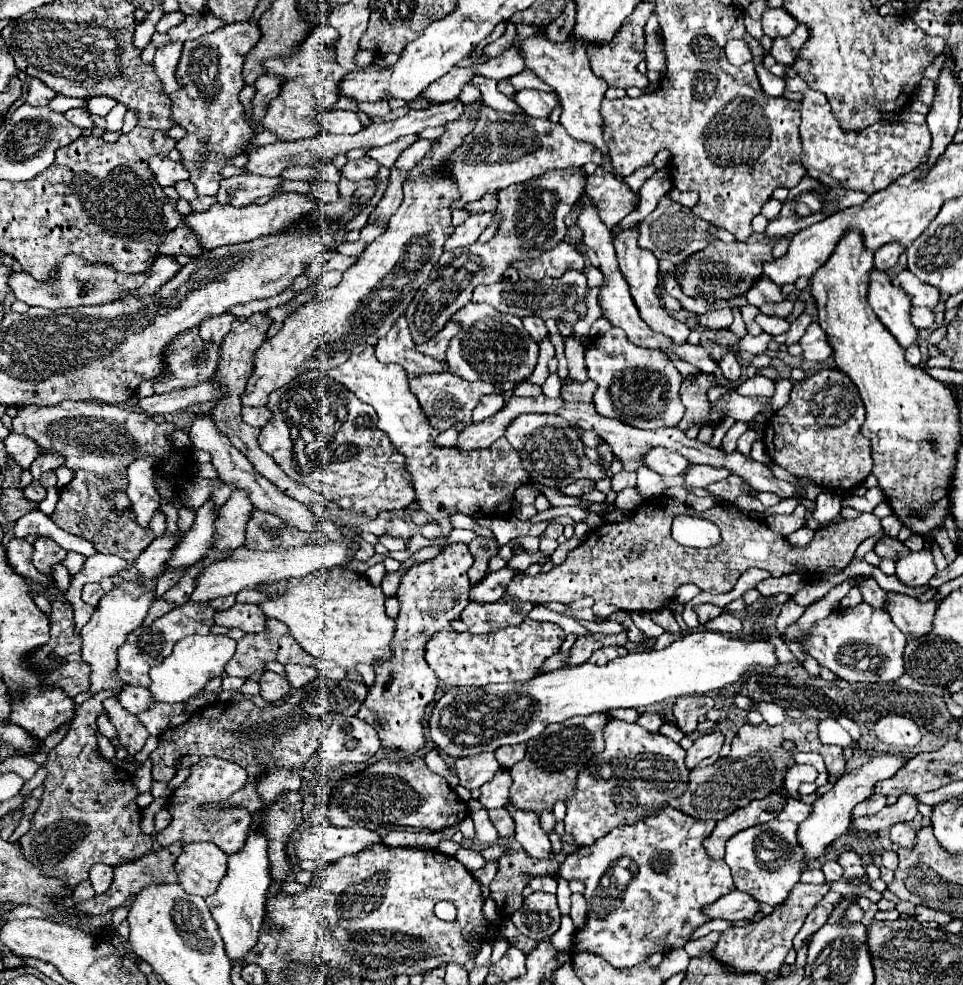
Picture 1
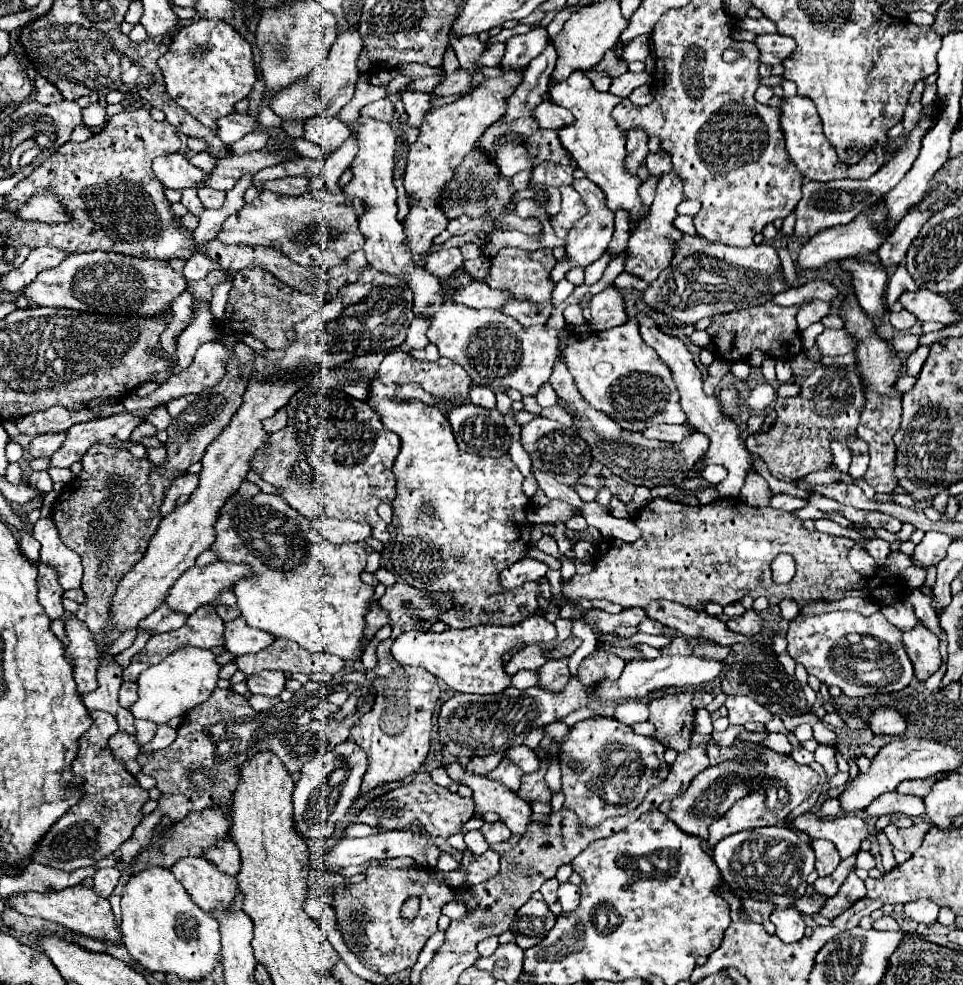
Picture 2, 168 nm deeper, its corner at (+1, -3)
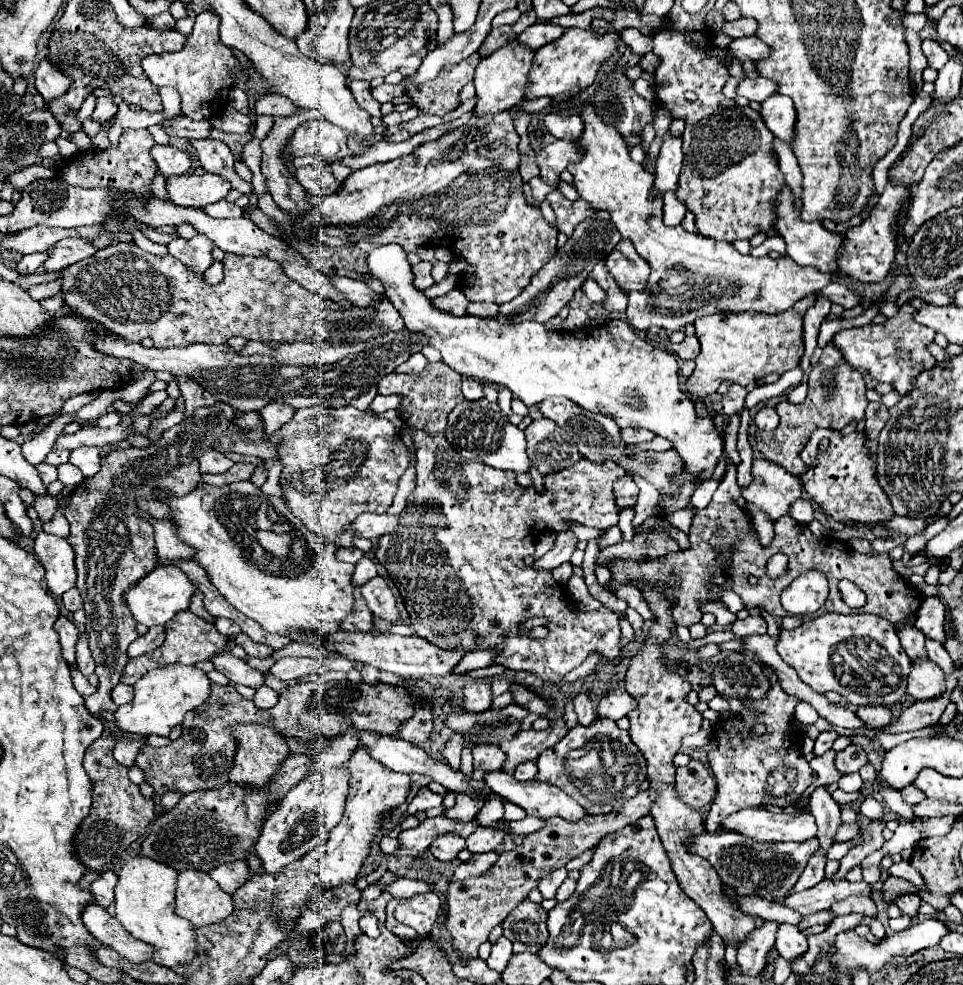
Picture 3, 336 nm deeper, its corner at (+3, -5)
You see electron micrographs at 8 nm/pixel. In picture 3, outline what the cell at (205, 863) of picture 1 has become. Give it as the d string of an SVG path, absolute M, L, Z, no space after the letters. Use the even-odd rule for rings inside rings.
M185 870L177 882L175 914L193 922L195 928L203 928L231 916L233 898L207 872Z

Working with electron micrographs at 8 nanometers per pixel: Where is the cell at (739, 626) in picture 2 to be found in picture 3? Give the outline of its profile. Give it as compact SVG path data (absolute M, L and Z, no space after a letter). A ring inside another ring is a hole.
M747 616L745 620L737 620L731 630L737 636L753 636L753 634L765 634L767 632L767 624L763 620L763 616Z

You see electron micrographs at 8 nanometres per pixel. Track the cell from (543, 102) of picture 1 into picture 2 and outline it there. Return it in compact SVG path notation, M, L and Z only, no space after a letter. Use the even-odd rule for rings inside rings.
M543 100L533 110L533 118L541 124L541 128L551 128L551 130L559 130L561 126L573 122L573 114L551 100Z

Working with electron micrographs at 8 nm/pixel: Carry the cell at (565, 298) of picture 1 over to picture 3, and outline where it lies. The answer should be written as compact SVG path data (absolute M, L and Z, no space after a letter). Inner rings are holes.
M459 288L447 292L445 296L439 296L439 298L433 298L433 306L437 310L447 310L447 314L455 314L455 316L461 316L467 308L469 300L463 296L463 292Z

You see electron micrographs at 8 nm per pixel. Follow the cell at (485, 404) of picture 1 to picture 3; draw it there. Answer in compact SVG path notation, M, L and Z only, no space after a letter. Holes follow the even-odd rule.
M463 378L463 396L467 400L479 400L483 396L483 384L481 382L475 382L473 378Z

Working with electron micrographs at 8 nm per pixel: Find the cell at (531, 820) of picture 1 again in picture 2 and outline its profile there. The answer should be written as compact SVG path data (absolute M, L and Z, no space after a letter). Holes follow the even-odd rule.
M453 762L447 766L449 776L455 782L463 782L473 790L473 802L475 812L485 814L487 810L493 810L501 816L501 820L509 826L509 830L517 836L525 836L529 830L529 822L533 822L533 812L527 802L523 802L515 792L505 788L503 784L489 780L487 776L475 776L467 774L461 764Z

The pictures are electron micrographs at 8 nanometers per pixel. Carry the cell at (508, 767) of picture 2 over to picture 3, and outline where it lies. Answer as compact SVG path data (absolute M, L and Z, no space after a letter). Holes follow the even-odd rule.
M553 718L547 730L541 730L541 732L525 730L525 732L519 732L517 738L505 740L501 746L507 752L507 762L505 762L503 772L513 774L517 764L527 762L527 760L537 760L543 750L557 744L567 732L569 728L565 724L565 718Z

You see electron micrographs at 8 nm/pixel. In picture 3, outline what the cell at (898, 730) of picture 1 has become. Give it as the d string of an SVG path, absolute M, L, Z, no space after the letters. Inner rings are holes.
M867 706L867 708L857 708L857 716L871 728L883 728L887 726L891 718L891 710L885 706Z

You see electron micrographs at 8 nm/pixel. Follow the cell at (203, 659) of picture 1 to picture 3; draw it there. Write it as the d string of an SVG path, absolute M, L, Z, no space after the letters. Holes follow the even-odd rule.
M165 666L147 672L133 688L135 696L133 702L119 706L115 710L115 726L123 734L159 734L169 736L171 728L183 722L183 716L195 708L199 708L209 698L209 678L205 672L197 670L195 666Z

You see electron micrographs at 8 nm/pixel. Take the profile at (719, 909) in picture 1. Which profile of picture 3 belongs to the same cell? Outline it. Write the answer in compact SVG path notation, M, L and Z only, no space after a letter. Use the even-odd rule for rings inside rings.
M823 880L821 884L801 892L801 894L793 894L791 898L785 898L783 904L787 904L789 908L797 910L799 914L813 914L813 912L821 912L821 910L829 910L829 906L835 900L847 898L847 896L871 896L873 890L867 882L847 882L847 880Z

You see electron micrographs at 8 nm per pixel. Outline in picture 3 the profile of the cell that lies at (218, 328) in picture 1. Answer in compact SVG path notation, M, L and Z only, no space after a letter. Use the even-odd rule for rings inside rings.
M179 378L177 382L179 382L179 390L185 398L185 418L195 414L197 408L215 404L215 398L205 388L201 388L197 382L193 382L189 378Z

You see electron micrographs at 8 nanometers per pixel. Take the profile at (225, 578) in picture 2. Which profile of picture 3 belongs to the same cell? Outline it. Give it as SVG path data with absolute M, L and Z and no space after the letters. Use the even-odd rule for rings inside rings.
M159 564L143 580L135 582L127 592L123 592L123 598L125 598L125 604L131 612L131 616L135 618L135 622L151 628L151 626L163 626L179 610L187 610L189 600L195 590L197 590L195 584L177 566L161 566Z

